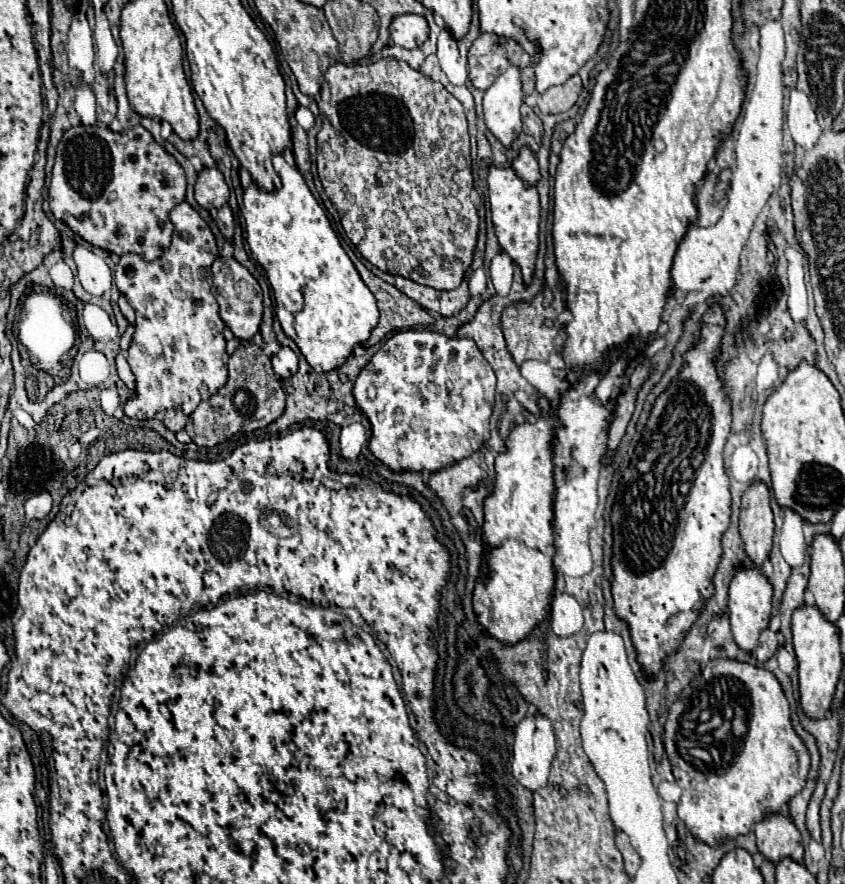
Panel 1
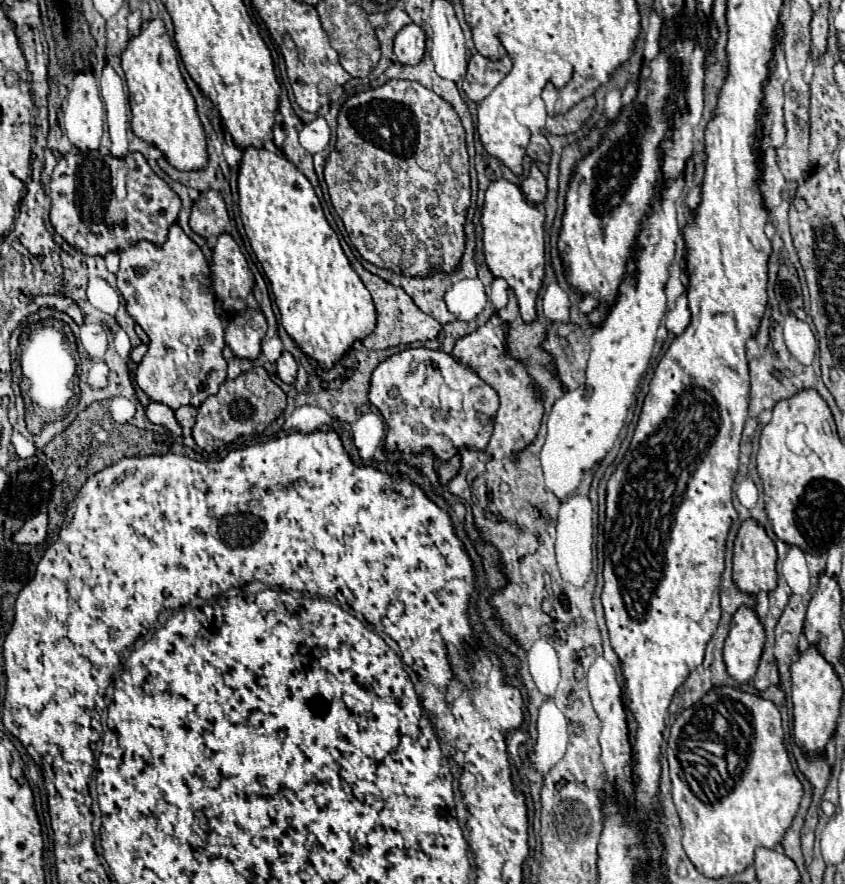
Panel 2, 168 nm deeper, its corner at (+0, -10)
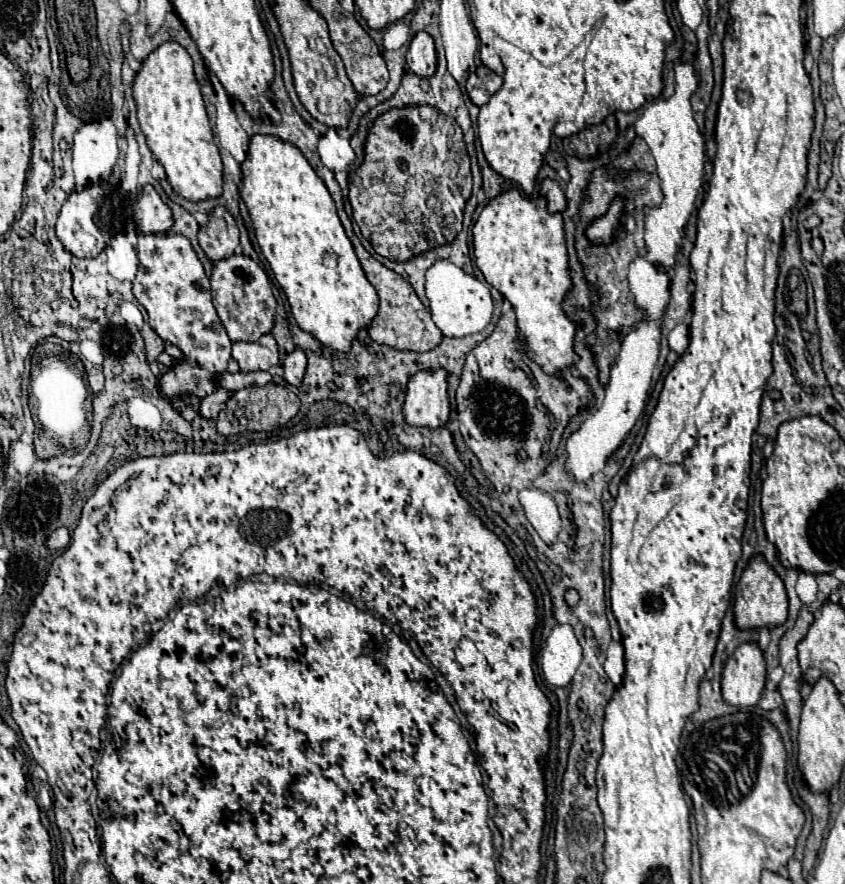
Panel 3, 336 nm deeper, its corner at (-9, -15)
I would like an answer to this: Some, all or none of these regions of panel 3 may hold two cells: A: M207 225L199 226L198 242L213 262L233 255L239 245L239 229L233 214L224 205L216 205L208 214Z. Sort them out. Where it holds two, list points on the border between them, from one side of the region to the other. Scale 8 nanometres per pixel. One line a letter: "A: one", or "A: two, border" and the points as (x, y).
A: one

